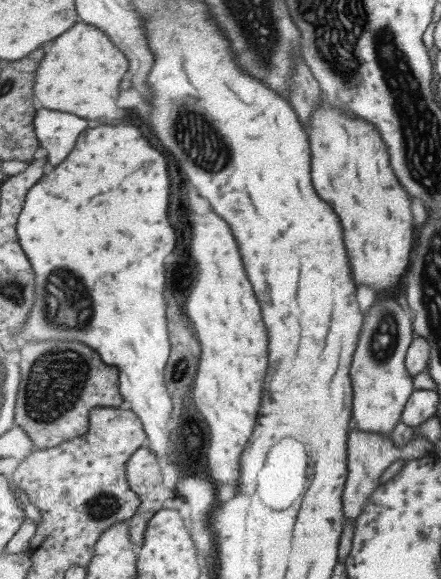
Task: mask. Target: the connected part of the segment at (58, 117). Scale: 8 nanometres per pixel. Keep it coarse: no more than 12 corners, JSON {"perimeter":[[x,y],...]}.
{"perimeter":[[39,107],[34,124],[53,166],[90,126],[75,113]]}

